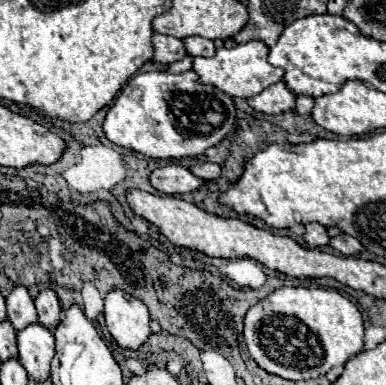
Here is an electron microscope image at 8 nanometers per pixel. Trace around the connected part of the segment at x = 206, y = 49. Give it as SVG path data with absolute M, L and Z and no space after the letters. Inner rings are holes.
M190 36L190 38L184 38L182 42L186 46L188 56L212 56L216 50L214 42L202 36Z

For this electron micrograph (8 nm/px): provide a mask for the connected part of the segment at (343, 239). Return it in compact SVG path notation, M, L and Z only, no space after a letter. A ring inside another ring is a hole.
M346 234L330 238L328 246L334 248L334 250L338 250L344 256L354 256L354 254L358 254L362 250L362 244L354 236L346 236Z

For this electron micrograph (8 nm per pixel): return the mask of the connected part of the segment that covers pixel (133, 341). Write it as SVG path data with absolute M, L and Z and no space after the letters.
M112 290L106 296L104 316L106 328L120 348L138 350L152 334L148 308L122 290Z

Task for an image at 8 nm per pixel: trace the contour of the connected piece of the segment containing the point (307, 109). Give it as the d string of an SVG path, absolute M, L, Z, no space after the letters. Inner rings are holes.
M298 96L294 112L296 114L310 114L312 106L314 106L314 98L310 98L310 96Z

